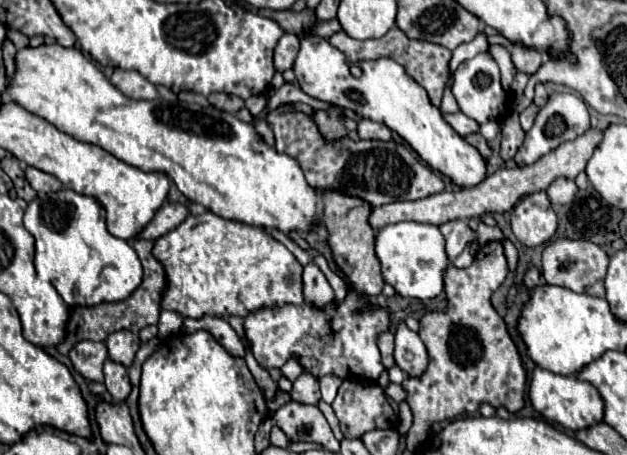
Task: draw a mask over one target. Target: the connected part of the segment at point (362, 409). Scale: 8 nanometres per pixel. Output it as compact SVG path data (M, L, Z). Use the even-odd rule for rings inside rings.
M345 379L333 401L333 411L341 423L345 437L361 437L365 431L389 429L391 407L377 383L357 383L359 379Z

